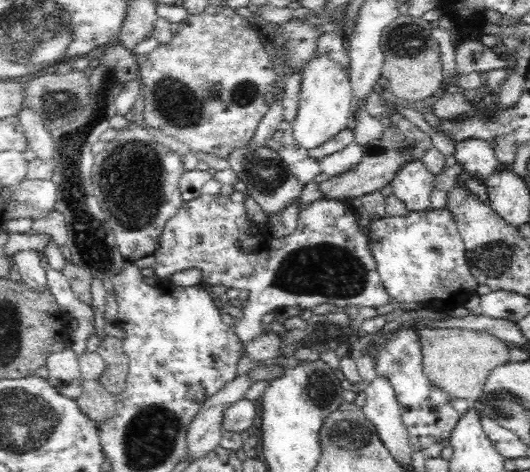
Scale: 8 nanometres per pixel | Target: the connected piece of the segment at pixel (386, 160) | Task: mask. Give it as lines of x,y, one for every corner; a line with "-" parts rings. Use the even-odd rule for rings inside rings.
394,112
388,117
391,120
391,126
384,130
380,139
373,140
364,149
364,155
361,162
355,165
353,169
341,175
329,178
329,180
319,183
323,196
321,198
337,199
339,201
350,202
355,199
357,206
359,198
371,192
383,189
389,185
397,171
405,163
414,160
422,160
423,155
434,148
431,135
421,131
409,119
406,119
398,112

